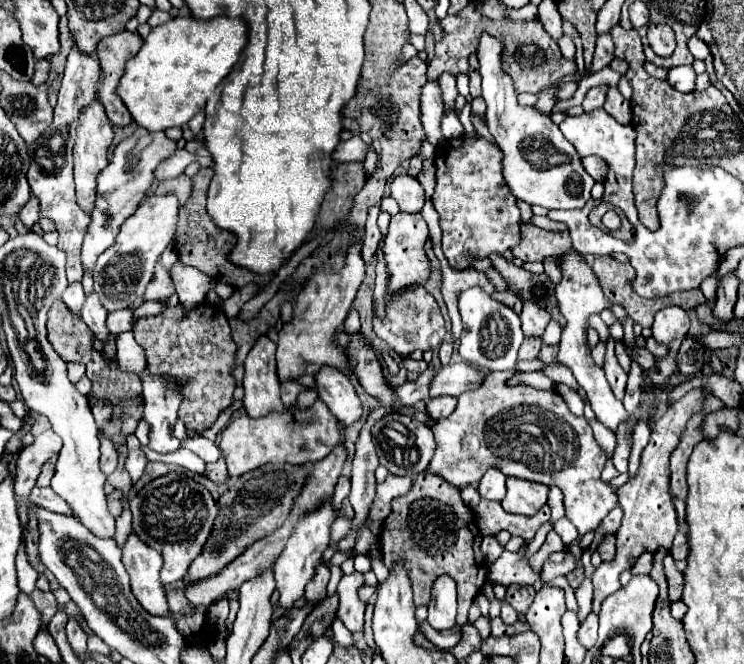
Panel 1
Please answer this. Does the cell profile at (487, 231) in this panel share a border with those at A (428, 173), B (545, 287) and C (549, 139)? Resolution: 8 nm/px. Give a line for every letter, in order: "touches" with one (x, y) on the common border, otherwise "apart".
A: touches (435, 178)
B: touches (496, 254)
C: touches (502, 174)

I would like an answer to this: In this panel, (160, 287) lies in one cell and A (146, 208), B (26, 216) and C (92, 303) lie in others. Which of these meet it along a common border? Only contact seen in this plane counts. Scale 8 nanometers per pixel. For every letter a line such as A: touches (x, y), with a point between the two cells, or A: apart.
A: touches (150, 279)
B: apart
C: apart

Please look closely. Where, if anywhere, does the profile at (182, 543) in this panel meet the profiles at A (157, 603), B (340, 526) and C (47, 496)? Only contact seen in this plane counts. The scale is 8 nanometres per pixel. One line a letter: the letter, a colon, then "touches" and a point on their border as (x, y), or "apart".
A: touches (154, 550)
B: apart
C: apart

